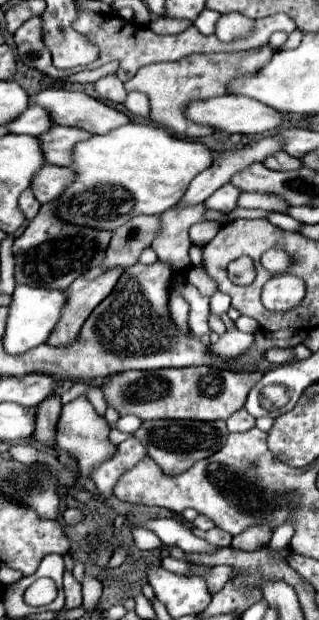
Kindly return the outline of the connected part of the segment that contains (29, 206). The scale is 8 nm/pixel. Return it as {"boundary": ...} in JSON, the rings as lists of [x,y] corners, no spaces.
{"boundary":[[[27,188],[27,190],[21,194],[19,204],[21,204],[21,210],[25,212],[25,218],[27,218],[27,220],[31,220],[33,216],[37,216],[37,212],[39,212],[39,208],[41,208],[41,204],[39,204],[37,198],[33,196],[33,190],[31,190],[31,188]]]}

